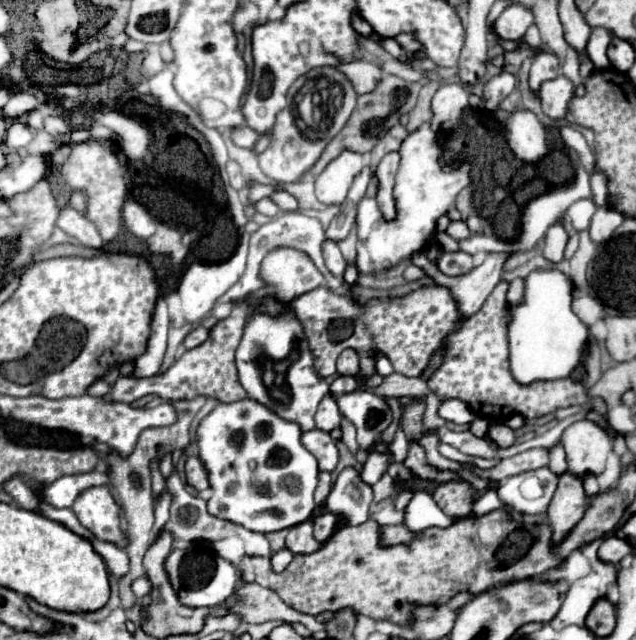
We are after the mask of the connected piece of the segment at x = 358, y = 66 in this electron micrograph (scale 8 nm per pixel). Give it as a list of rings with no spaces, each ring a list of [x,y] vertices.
[[[354,59],[352,63],[342,63],[338,67],[340,67],[340,71],[344,71],[348,75],[348,79],[356,87],[358,95],[374,91],[382,79],[382,69],[374,63],[366,63],[364,59]]]

